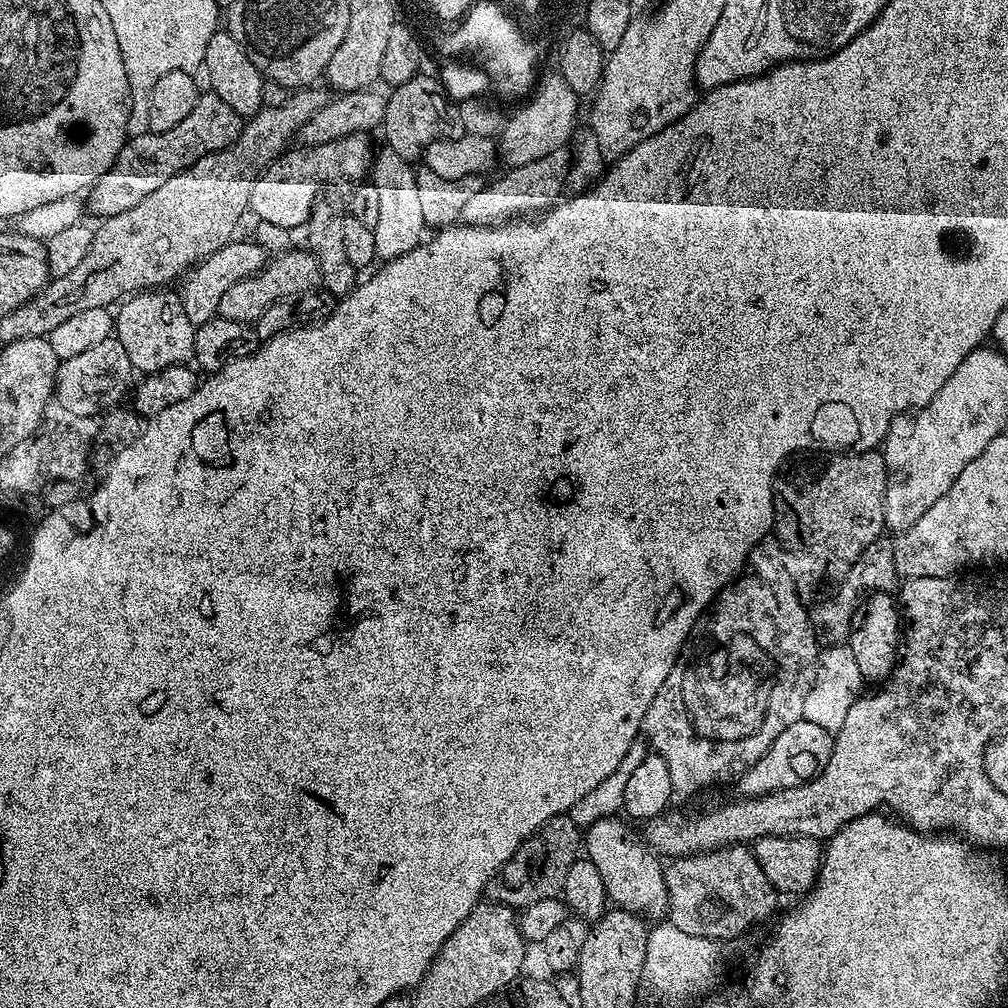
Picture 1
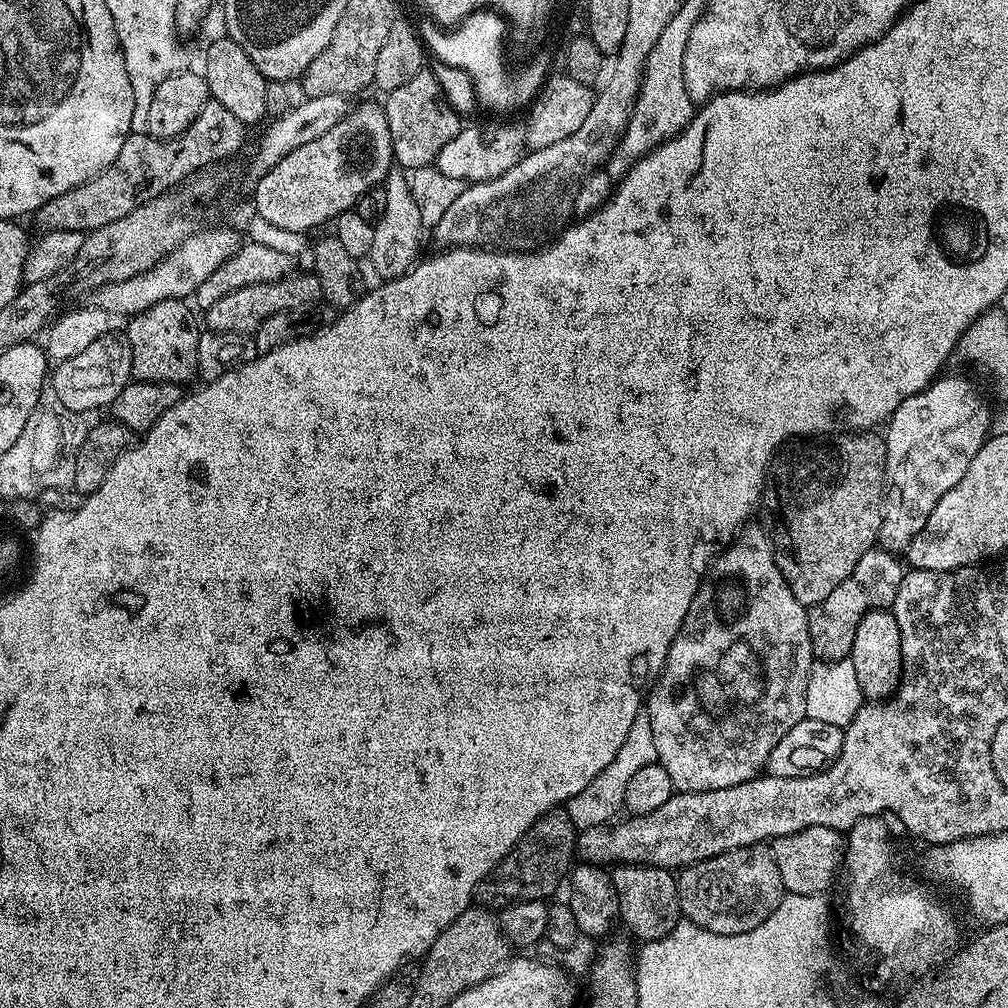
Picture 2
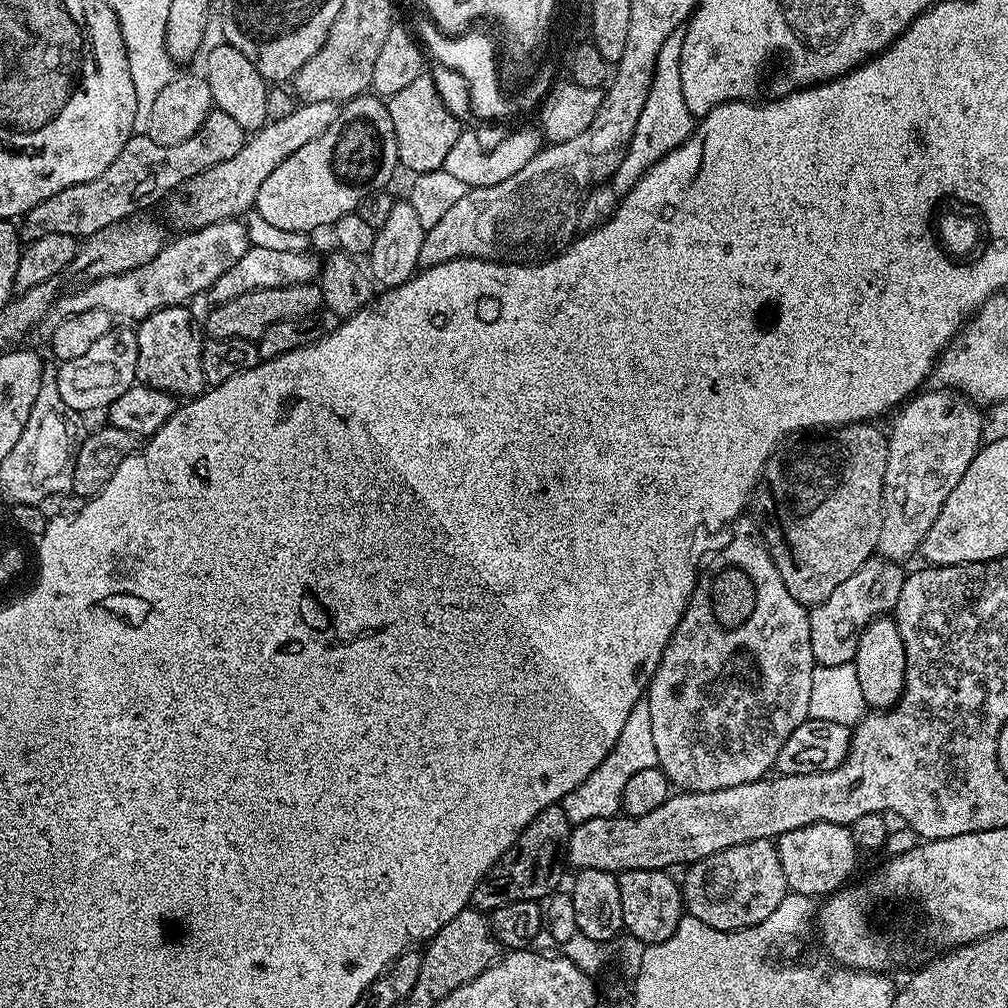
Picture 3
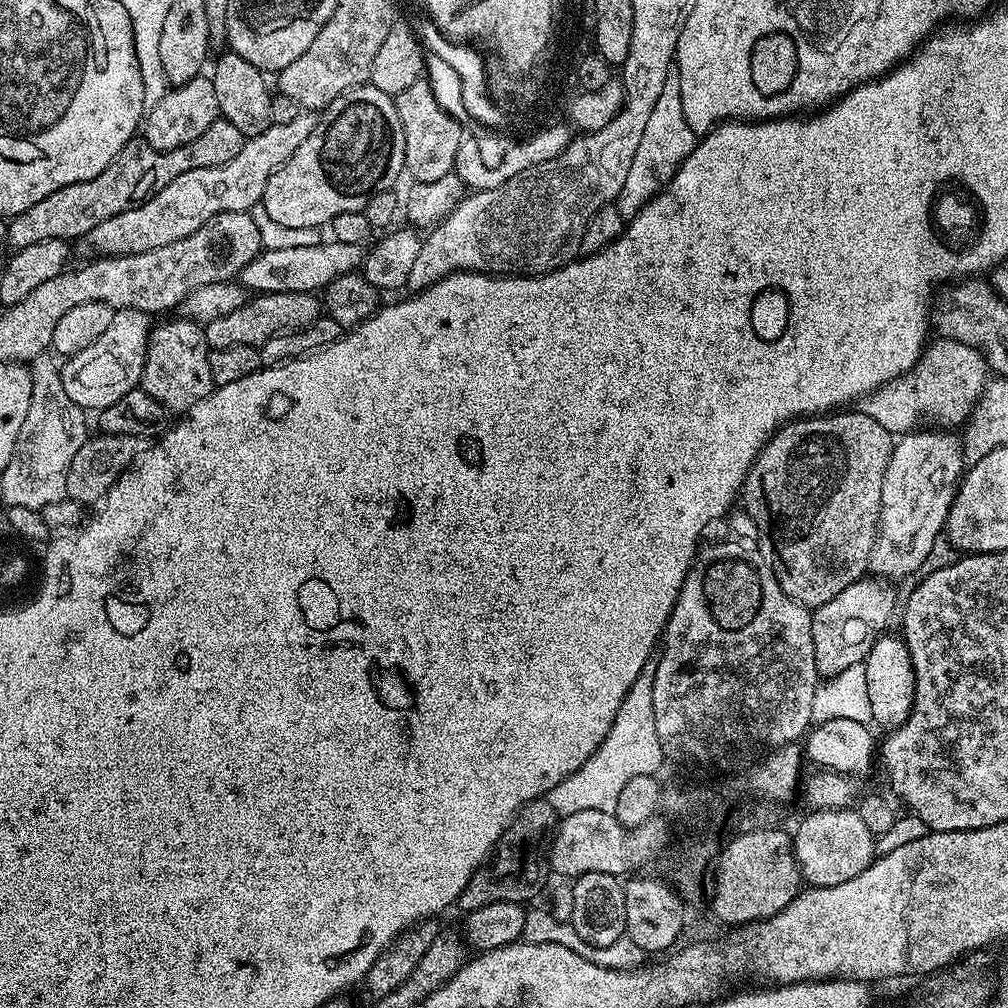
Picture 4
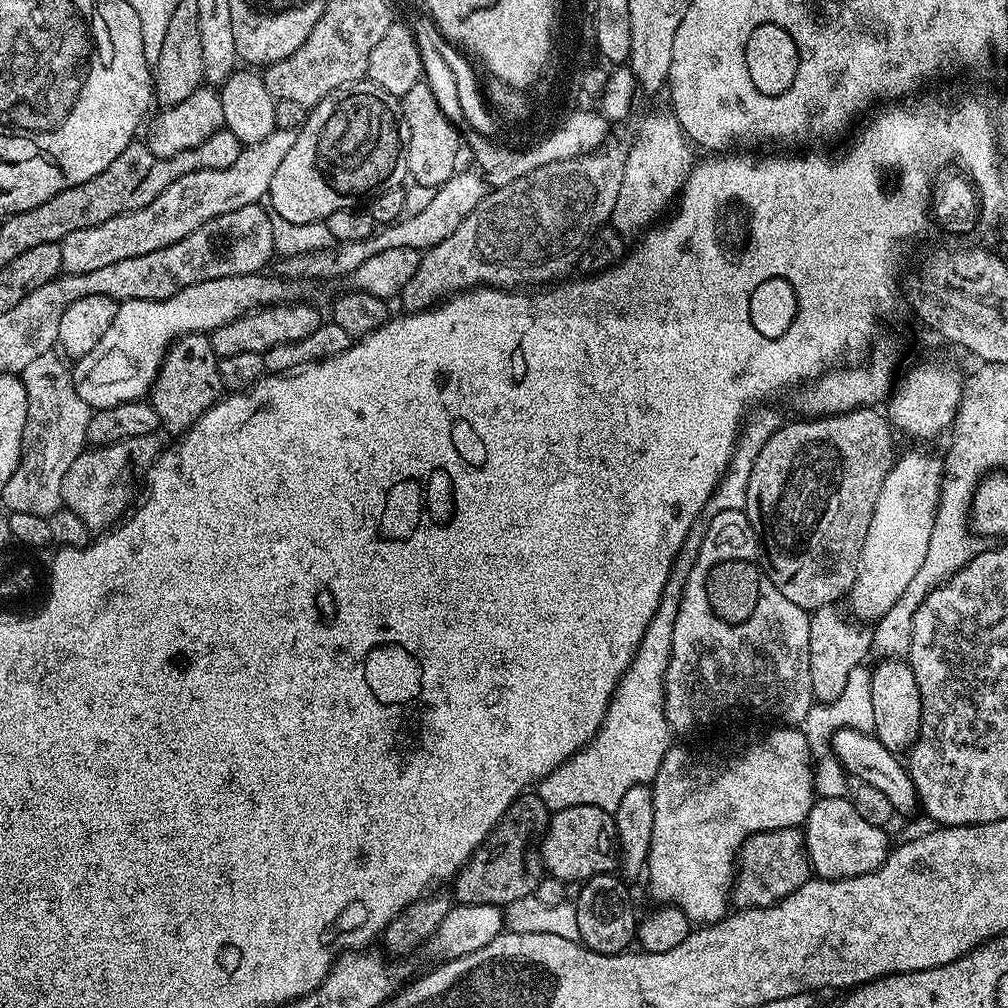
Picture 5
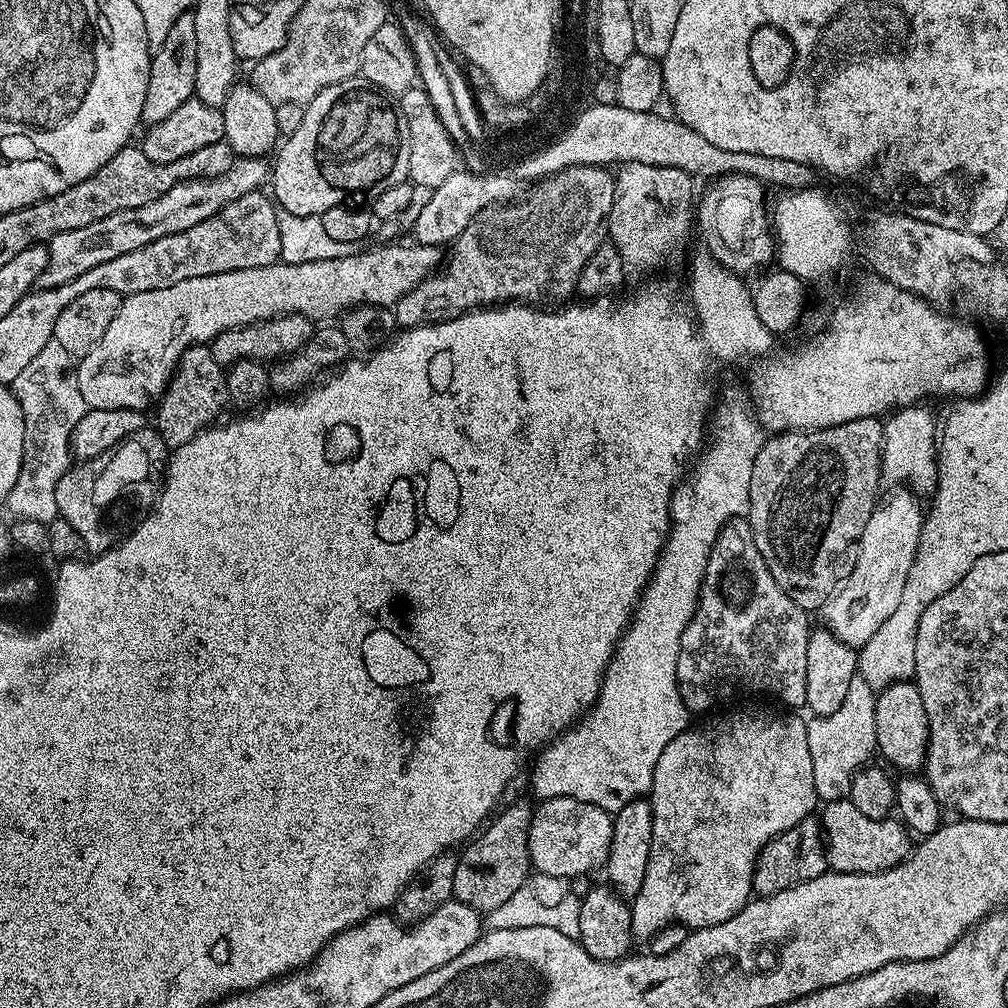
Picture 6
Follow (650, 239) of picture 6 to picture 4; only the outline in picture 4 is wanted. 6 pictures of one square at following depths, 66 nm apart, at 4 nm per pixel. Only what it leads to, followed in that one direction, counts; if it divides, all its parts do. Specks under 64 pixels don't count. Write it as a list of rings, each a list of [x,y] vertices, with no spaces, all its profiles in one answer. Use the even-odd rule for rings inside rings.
[[[670,74],[666,78],[666,84],[662,86],[662,94],[658,94],[658,102],[654,102],[654,111],[646,122],[642,142],[638,142],[638,150],[634,150],[634,162],[630,162],[626,182],[622,182],[622,190],[615,198],[621,216],[635,216],[636,211],[671,180],[680,163],[696,149],[697,143],[697,132],[690,130],[690,122],[686,122],[686,114],[682,114],[680,78]]]

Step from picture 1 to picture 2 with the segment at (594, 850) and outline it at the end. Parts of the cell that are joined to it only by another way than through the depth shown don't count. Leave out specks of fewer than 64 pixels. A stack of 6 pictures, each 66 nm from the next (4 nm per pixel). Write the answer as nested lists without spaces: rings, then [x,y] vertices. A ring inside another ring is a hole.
[[[621,863],[613,868],[616,869],[611,869],[610,875],[616,892],[618,916],[633,932],[631,935],[643,942],[670,934],[682,919],[680,906],[676,903],[676,876],[667,868],[649,868],[642,864]]]

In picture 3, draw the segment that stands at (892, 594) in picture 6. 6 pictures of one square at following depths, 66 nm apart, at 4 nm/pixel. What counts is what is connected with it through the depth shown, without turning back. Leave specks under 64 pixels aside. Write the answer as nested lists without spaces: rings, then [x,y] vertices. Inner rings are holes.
[[[929,390],[930,392],[915,395],[899,409],[900,417],[896,420],[888,436],[888,461],[884,479],[884,525],[880,535],[879,555],[886,560],[905,562],[920,551],[920,543],[926,538],[938,510],[950,498],[950,490],[958,486],[966,466],[974,462],[977,452],[985,439],[985,417],[981,409],[967,399],[952,400],[953,393],[948,390]]]

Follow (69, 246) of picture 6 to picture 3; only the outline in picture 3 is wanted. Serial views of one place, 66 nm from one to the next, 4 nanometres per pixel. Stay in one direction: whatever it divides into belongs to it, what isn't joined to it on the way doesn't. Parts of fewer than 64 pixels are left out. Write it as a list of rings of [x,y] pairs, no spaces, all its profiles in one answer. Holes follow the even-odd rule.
[[[335,100],[310,102],[309,104],[301,103],[296,107],[300,108],[286,113],[285,116],[278,117],[277,120],[276,117],[269,119],[259,132],[249,135],[244,141],[242,150],[238,150],[238,154],[234,154],[234,158],[206,170],[200,176],[193,176],[191,180],[185,180],[182,185],[184,200],[176,200],[172,204],[173,218],[184,220],[183,227],[185,229],[195,230],[205,228],[207,224],[213,224],[219,220],[240,218],[253,211],[258,198],[258,190],[262,190],[262,182],[266,182],[266,178],[270,178],[270,174],[274,170],[278,170],[278,166],[282,166],[282,162],[286,162],[286,158],[290,158],[290,154],[294,154],[294,150],[302,150],[302,146],[306,146],[306,142],[318,138],[318,134],[322,134],[322,130],[326,130],[326,126],[330,126],[330,122],[334,122],[338,111],[338,104]]]

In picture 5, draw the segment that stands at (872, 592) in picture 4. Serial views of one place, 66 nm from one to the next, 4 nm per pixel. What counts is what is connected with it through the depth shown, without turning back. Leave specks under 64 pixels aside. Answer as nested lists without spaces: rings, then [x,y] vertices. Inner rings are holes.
[[[839,607],[817,608],[809,615],[810,622],[810,686],[813,697],[821,704],[834,702],[846,688],[846,678],[850,673],[865,663],[864,659],[872,652],[873,629],[860,622],[853,622],[847,615],[839,612]]]

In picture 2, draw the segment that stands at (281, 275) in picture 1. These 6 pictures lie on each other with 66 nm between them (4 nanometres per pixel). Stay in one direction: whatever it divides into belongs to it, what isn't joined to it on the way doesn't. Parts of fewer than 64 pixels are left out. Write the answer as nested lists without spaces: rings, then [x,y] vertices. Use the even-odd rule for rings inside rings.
[[[315,271],[296,272],[274,282],[244,286],[226,294],[224,298],[214,302],[206,310],[208,316],[207,327],[214,332],[230,332],[232,334],[255,334],[258,326],[270,318],[270,314],[278,314],[278,310],[294,310],[295,308],[309,308],[311,304],[321,299],[320,283]]]

